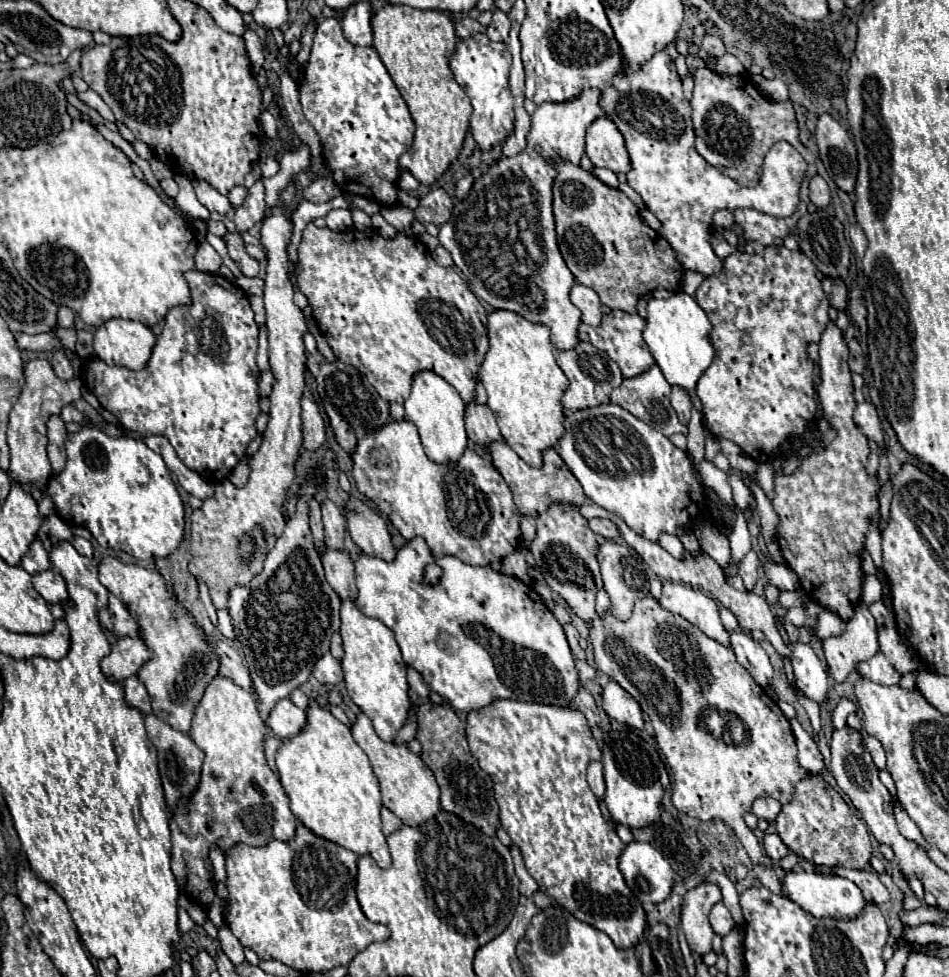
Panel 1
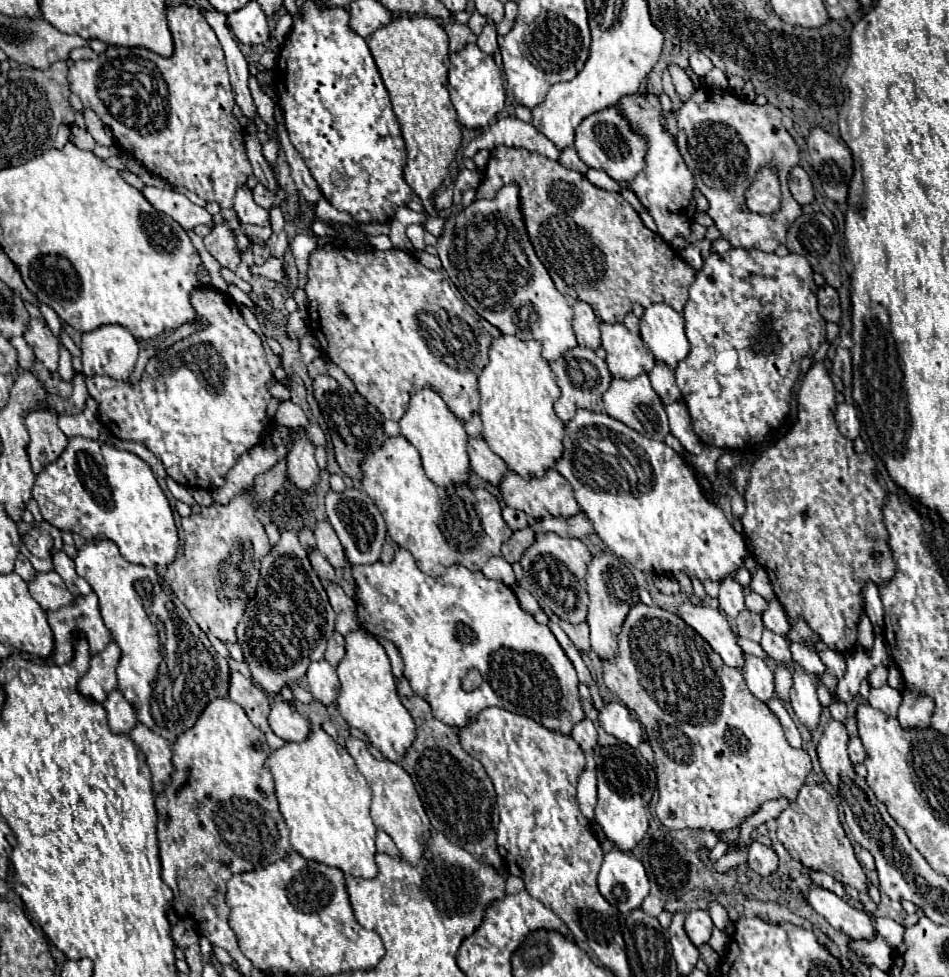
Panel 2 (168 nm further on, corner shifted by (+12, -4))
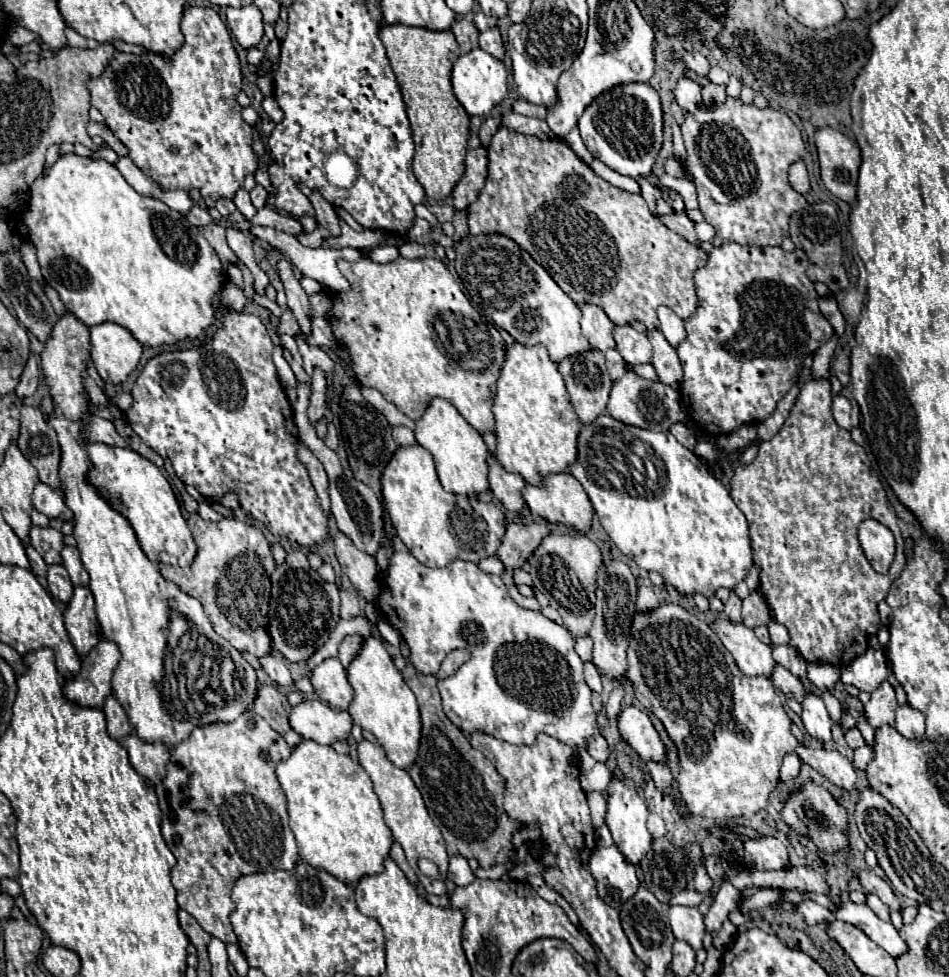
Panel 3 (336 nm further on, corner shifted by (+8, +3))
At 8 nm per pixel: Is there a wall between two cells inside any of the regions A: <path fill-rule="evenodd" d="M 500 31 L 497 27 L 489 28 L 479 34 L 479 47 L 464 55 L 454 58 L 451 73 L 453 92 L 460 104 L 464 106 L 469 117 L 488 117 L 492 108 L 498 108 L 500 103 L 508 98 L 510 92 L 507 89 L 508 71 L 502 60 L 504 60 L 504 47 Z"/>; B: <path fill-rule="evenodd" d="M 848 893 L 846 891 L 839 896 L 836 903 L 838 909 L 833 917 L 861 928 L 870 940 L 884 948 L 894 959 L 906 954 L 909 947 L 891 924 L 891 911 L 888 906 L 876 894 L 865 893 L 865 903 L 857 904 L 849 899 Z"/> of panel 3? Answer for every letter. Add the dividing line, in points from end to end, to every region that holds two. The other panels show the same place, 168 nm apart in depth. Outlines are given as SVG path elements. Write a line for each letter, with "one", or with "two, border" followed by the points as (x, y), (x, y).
A: two, border (479, 48), (490, 54), (501, 61)
B: two, border (865, 902), (881, 919), (889, 921)

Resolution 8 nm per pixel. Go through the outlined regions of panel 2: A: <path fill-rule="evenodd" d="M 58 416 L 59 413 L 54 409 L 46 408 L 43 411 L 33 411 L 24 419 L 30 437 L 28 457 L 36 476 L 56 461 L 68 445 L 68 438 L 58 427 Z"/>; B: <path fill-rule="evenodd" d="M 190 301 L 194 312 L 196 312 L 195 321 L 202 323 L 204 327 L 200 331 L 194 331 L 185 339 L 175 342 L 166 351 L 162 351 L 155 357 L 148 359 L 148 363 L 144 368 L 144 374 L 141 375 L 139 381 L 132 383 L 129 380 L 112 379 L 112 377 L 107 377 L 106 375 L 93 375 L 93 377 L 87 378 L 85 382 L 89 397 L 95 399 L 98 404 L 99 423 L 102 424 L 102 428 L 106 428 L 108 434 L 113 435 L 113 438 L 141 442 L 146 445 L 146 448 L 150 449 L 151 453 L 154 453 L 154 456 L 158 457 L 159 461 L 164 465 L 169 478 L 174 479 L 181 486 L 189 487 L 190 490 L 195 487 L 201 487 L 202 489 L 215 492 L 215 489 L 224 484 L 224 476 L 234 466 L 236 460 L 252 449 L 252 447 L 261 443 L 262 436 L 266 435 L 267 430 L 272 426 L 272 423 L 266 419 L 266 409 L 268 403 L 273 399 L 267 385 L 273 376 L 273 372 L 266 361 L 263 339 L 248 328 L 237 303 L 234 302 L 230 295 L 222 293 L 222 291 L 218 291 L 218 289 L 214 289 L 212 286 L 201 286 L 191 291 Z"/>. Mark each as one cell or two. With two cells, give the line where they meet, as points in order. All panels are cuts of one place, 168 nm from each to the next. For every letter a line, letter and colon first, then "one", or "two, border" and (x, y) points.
A: one
B: one

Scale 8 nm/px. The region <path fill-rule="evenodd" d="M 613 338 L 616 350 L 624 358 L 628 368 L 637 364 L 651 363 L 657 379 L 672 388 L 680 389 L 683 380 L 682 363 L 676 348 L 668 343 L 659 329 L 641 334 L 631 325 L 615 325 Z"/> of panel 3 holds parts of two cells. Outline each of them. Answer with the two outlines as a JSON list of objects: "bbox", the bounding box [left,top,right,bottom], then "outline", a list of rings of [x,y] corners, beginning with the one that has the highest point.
[{"bbox":[613,325,653,368],"outline":[[[615,325],[613,338],[617,345],[615,348],[624,358],[628,368],[637,364],[651,363],[653,350],[647,334],[641,334],[631,325]]]},{"bbox":[647,329,683,389],"outline":[[[659,329],[648,331],[647,337],[650,345],[652,345],[651,364],[655,368],[657,379],[660,379],[667,386],[680,389],[683,380],[683,368],[676,348],[668,343]]]}]

